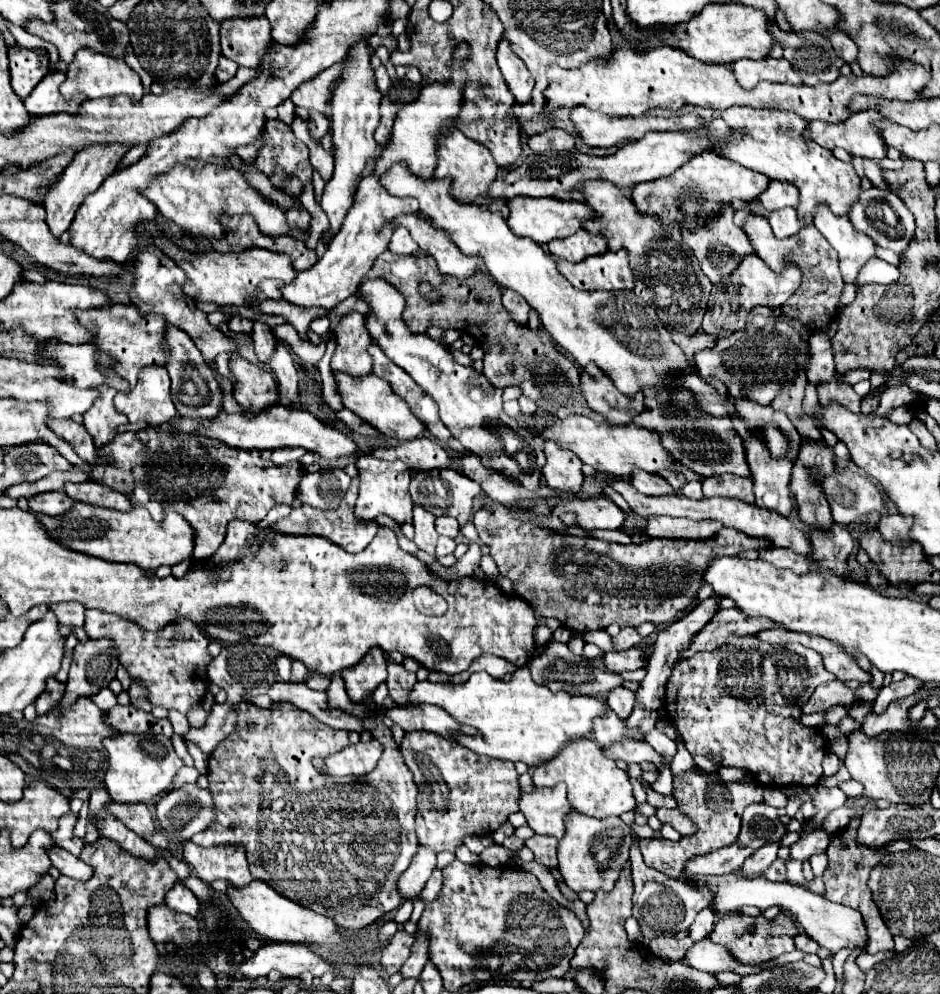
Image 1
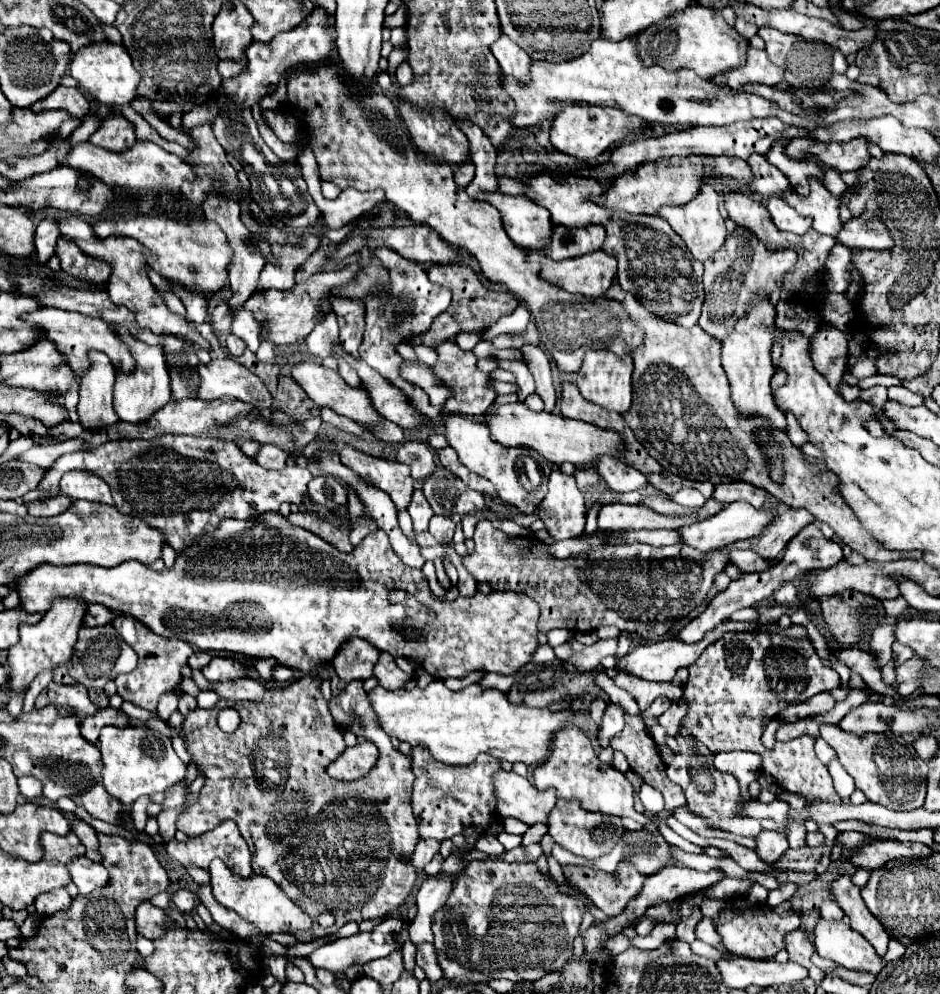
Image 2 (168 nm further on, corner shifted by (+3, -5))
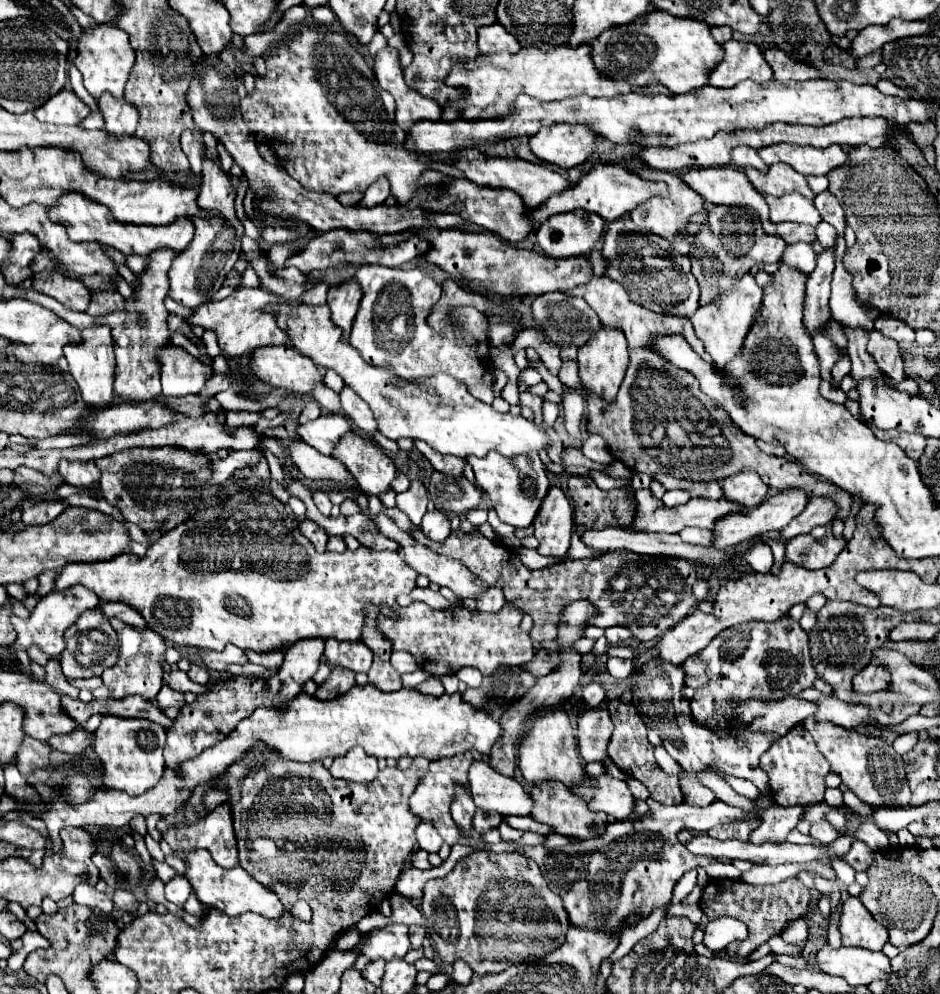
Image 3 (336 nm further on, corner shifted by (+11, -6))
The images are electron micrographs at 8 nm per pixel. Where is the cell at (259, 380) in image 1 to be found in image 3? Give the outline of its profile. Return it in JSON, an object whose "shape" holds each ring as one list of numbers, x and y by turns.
{"shape":[[171,344,163,352,161,384,165,398,199,394,211,376,213,376,213,368,199,362,183,348]]}

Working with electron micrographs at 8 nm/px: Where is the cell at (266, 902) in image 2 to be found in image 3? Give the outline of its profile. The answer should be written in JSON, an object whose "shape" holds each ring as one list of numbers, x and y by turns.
{"shape":[[197,850,195,854,185,854,185,858,187,858,185,876,191,882,197,898,203,904,217,908,217,910,225,912,227,916,239,916,245,912,255,912,255,914,261,914,265,918,281,918,285,914,285,906,281,904,279,896,273,890,259,884,241,866,235,866,231,870,221,868,215,864,211,854,207,854,207,850]]}

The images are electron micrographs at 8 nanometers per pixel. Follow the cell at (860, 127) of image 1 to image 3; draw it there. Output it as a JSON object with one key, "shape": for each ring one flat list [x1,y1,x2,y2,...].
{"shape":[[775,144,775,146,767,146,767,148,759,150,759,156,769,166,777,164,777,162,785,162,805,176,829,174,831,170,835,170,847,162,847,152,837,144,829,146,829,148]]}

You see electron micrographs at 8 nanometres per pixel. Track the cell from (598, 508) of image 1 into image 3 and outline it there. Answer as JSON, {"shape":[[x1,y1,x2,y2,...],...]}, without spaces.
{"shape":[[645,488,645,490,637,490,635,492,635,514,633,514,631,528,633,530,641,530,641,532,681,532,685,526,697,526,697,528,711,530,715,520,719,520,723,514,729,514,729,512,735,512,735,510,745,510,745,508,735,504,735,502,729,502,725,498,721,498,721,500,691,498,683,506,667,508,667,506,661,504,661,500,651,496,649,488]]}

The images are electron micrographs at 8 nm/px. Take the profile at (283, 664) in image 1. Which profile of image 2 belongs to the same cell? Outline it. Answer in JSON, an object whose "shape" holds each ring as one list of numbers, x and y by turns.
{"shape":[[255,659,255,661,253,661,253,667,257,669,257,673,259,673,265,681,273,681,271,669,273,669,275,665,277,665,275,659]]}

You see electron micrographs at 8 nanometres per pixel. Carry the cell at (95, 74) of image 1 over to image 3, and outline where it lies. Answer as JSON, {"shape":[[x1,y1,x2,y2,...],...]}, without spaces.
{"shape":[[99,24,83,32,83,38,77,44,77,56,73,64,83,74,83,84,93,98,101,98,103,92,111,92,115,98,121,98,133,62,135,62,135,52,129,44,127,32,119,30,113,24]]}

